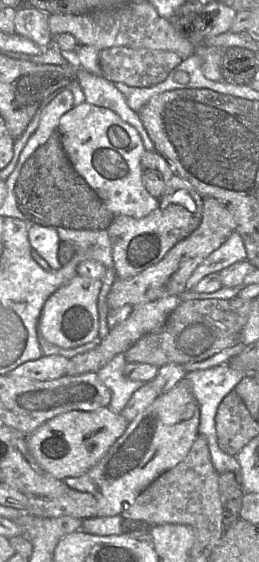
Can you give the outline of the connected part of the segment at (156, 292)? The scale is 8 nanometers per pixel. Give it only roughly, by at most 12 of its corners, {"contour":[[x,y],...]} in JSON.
{"contour":[[219,200],[155,265],[115,279],[109,310],[181,296],[195,269],[235,231]]}

